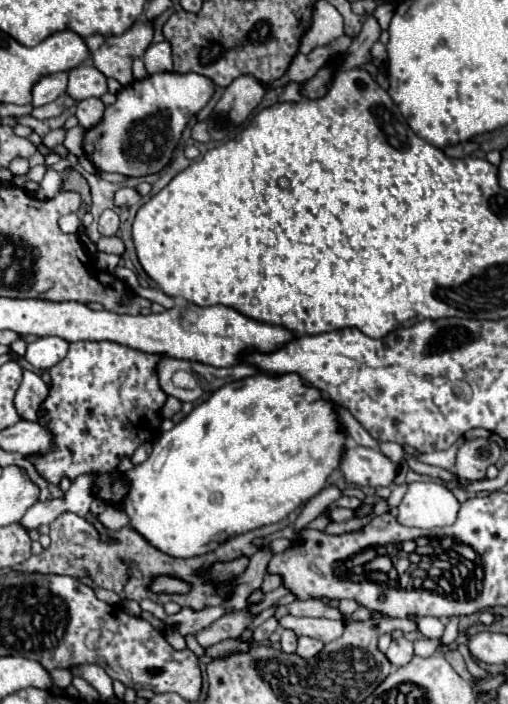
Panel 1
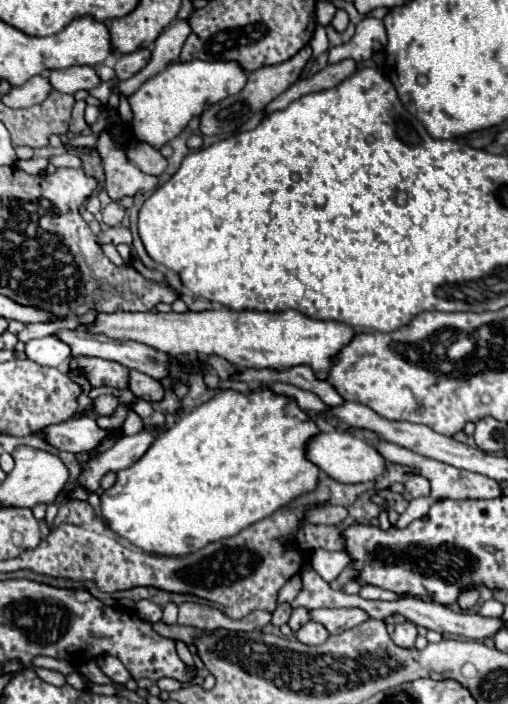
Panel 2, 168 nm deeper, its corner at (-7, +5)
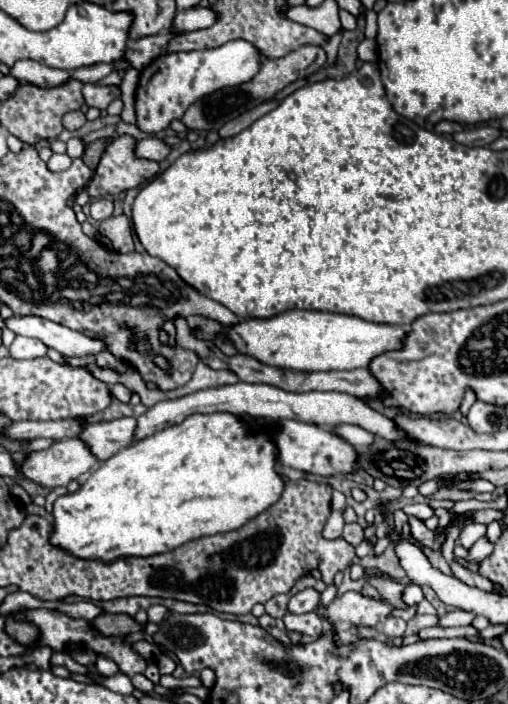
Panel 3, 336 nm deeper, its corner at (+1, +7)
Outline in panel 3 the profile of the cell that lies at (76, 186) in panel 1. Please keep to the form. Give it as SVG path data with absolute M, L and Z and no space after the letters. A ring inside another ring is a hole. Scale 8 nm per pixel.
M94 140L94 142L90 142L90 144L86 146L82 160L84 160L84 164L88 164L88 168L92 168L92 170L94 170L94 168L98 166L100 156L102 156L102 152L104 152L106 144L108 144L106 140Z

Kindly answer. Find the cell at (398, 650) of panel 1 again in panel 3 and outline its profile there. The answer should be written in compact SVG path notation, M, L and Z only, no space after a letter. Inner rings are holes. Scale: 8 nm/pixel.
M388 616L384 622L384 628L382 628L382 632L386 636L402 636L404 630L406 630L406 622L402 618L396 618L396 616Z

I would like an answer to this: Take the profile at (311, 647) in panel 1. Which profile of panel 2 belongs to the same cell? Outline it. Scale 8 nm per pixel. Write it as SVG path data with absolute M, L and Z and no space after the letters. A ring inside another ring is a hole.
M308 622L308 624L304 624L304 626L296 632L296 638L298 638L302 644L308 644L308 646L320 646L320 644L326 642L328 632L324 630L322 624L318 624L318 622Z

